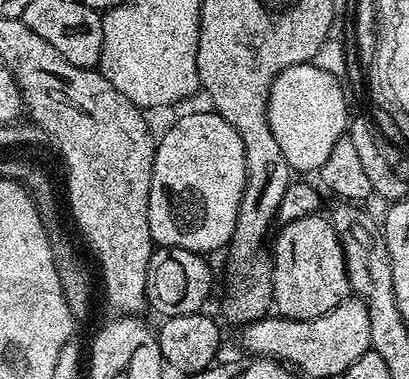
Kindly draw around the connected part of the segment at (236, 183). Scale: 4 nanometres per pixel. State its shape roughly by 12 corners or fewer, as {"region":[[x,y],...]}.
{"region":[[214,111],[159,134],[153,242],[201,255],[232,240],[246,183]]}

